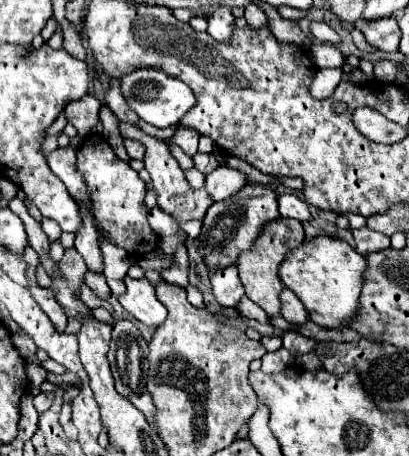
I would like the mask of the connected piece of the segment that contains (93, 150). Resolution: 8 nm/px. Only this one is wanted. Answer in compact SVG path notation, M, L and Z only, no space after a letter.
M106 140L102 144L84 142L78 148L78 170L84 176L86 190L92 200L92 214L100 228L108 234L108 240L124 248L134 258L146 256L152 250L156 250L158 236L146 220L146 184L138 176L138 172L132 170L128 162L120 160Z

